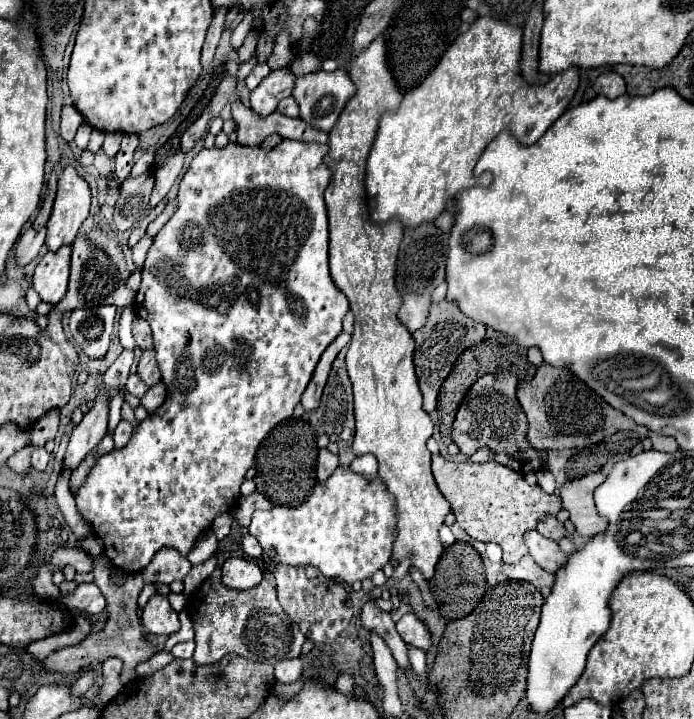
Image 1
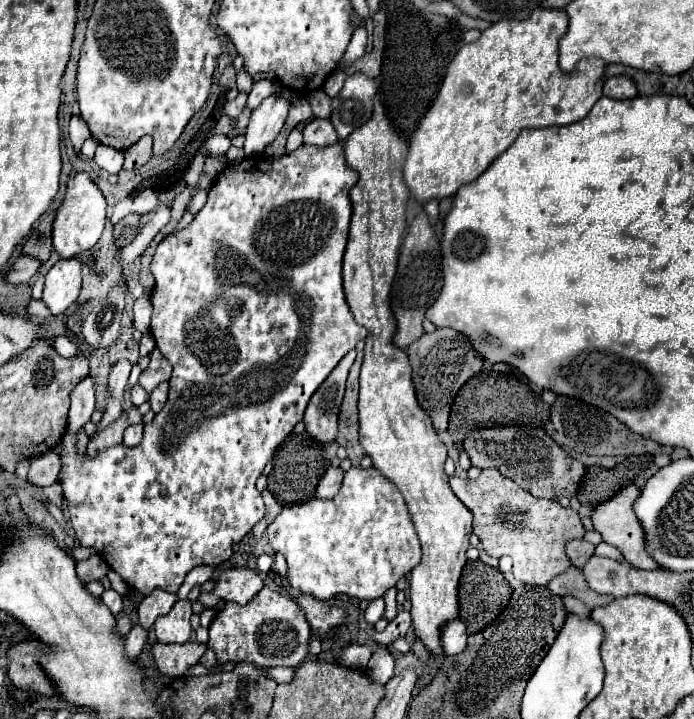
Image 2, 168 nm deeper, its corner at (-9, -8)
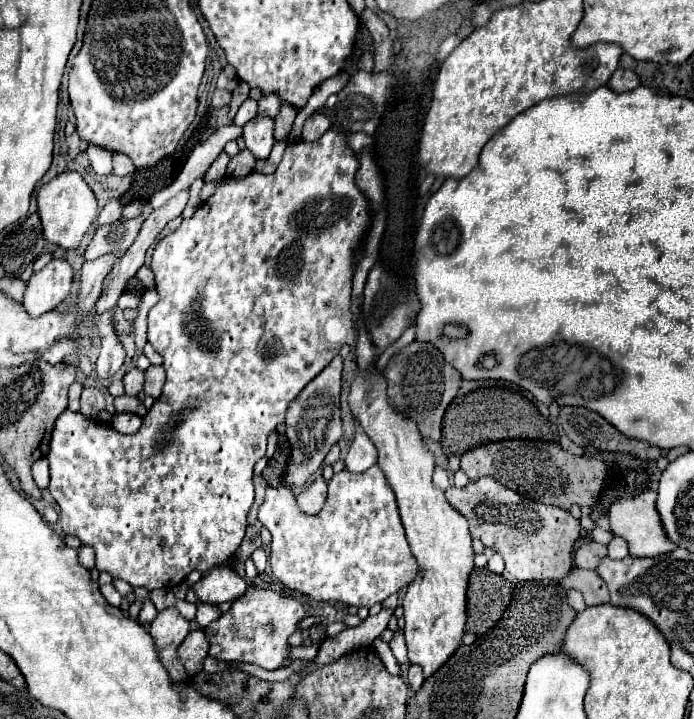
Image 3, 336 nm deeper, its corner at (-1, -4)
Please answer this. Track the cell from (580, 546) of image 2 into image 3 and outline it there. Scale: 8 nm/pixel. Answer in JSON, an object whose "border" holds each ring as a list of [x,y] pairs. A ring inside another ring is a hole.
{"border":[[[590,538],[580,542],[580,546],[574,552],[574,564],[578,568],[594,570],[602,558],[606,558],[606,546],[598,544],[598,542],[590,540]]]}

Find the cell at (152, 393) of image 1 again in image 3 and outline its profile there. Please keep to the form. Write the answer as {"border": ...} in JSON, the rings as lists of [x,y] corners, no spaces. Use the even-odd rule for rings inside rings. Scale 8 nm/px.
{"border":[[[150,366],[146,370],[146,382],[144,382],[144,394],[158,398],[162,394],[164,386],[164,368],[162,366]]]}

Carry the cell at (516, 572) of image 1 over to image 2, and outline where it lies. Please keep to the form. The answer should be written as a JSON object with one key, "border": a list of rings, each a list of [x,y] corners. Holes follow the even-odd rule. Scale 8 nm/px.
{"border":[[[570,566],[564,574],[556,576],[556,580],[552,580],[552,582],[548,584],[548,588],[550,588],[554,594],[560,594],[560,596],[570,594],[570,596],[582,600],[584,604],[588,604],[590,608],[604,606],[604,604],[610,604],[610,602],[614,600],[614,598],[608,596],[608,594],[598,594],[598,592],[594,592],[594,590],[588,586],[584,574],[582,574],[576,566]]]}

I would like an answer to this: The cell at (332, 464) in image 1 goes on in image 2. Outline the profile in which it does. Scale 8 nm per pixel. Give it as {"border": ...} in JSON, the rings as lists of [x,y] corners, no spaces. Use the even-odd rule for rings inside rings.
{"border":[[[328,468],[326,474],[320,478],[318,482],[318,488],[316,488],[316,498],[322,498],[322,500],[328,500],[328,498],[334,498],[334,494],[340,490],[342,486],[342,478],[344,478],[344,472],[340,468]]]}

